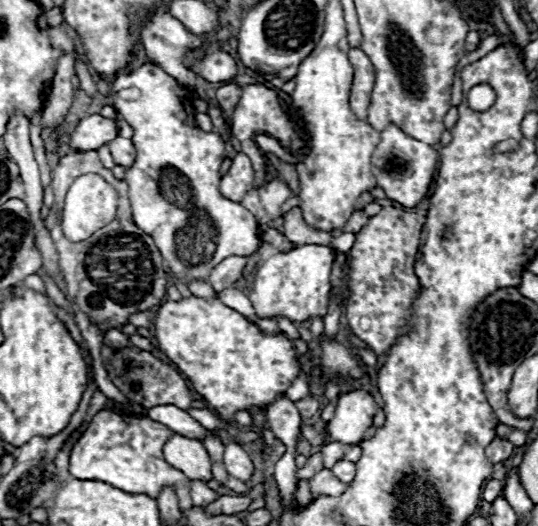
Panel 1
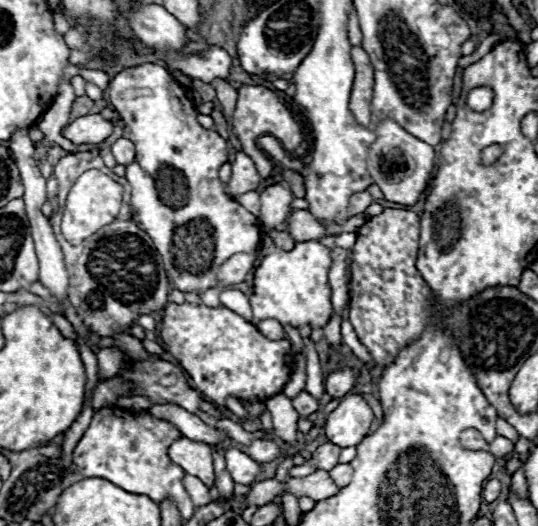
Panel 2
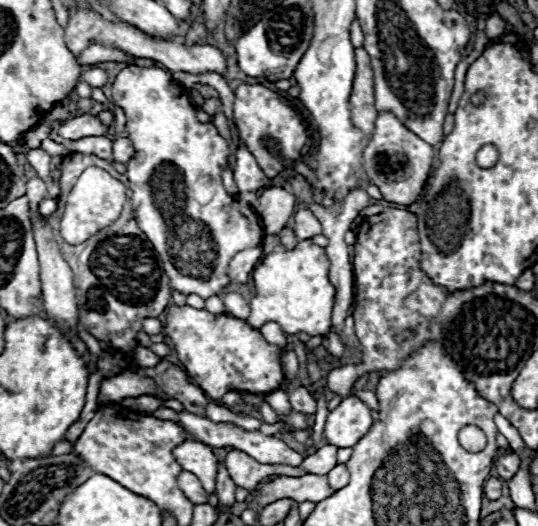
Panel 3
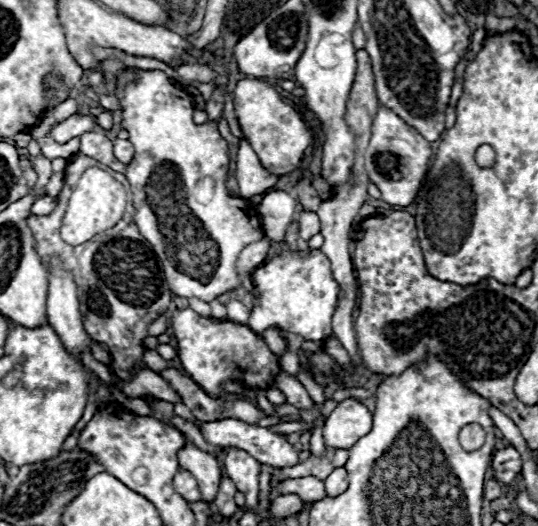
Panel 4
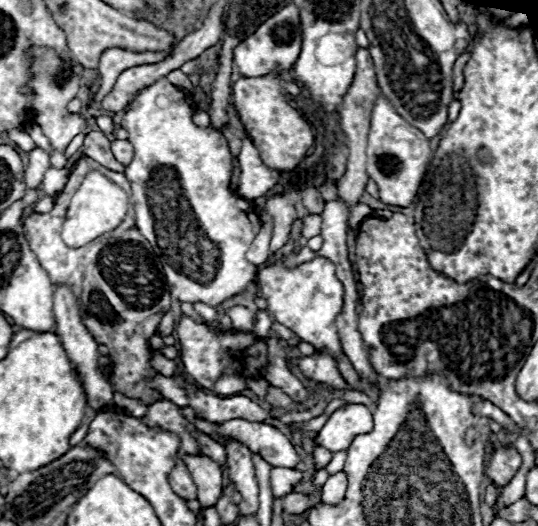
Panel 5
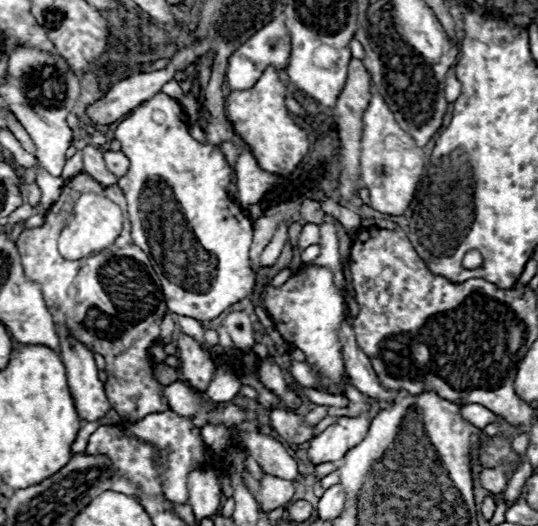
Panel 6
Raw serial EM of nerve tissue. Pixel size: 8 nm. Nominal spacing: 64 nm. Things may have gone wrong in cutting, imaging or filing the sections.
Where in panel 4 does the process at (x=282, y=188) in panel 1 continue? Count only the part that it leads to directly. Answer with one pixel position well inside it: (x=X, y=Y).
(x=278, y=208)

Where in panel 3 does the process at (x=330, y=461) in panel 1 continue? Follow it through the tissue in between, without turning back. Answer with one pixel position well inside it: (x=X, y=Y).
(x=320, y=464)

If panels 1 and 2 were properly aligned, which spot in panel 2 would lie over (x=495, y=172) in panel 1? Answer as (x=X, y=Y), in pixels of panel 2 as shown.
(x=495, y=172)

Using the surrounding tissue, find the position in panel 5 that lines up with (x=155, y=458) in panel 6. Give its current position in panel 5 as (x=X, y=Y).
(x=158, y=448)

